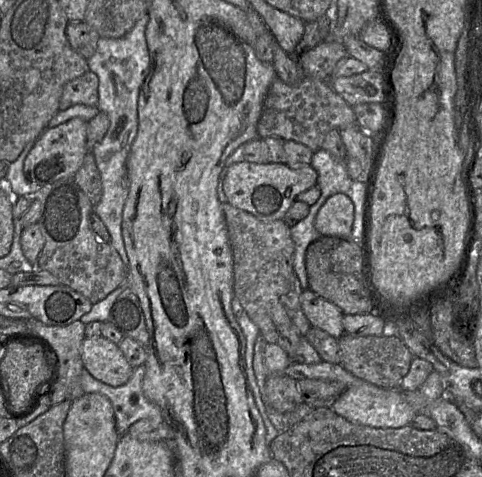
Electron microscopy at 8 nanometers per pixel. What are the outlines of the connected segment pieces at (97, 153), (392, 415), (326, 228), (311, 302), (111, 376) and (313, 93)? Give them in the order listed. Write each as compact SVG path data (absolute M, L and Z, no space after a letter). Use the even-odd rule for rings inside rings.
M145 14L125 36L100 37L95 54L87 59L90 71L99 79L97 107L108 116L110 121L104 138L90 150L95 157L102 181L102 196L94 206L93 213L105 224L111 237L109 244L117 251L126 266L126 278L118 288L103 300L93 304L92 309L79 319L84 325L93 321L107 322L117 297L125 289L130 288L129 259L122 237L123 209L128 196L126 160L138 132L138 99L150 66L150 54L145 38L148 22L149 16Z
M369 382L348 387L333 403L331 409L346 420L373 428L402 428L410 425L418 414L402 396L400 389L381 388Z
M344 193L329 197L318 211L314 226L325 237L349 238L354 222L354 203Z
M310 289L302 291L300 304L312 327L325 331L337 340L345 334L342 324L344 314L338 306Z
M102 335L84 338L81 357L95 379L112 387L124 385L134 372L119 346Z
M302 77L296 85L288 85L275 78L267 91L257 124L257 136L261 140L275 137L292 140L307 146L313 152L321 149L325 135L331 130L341 130L357 125L353 108L330 86L326 80Z

